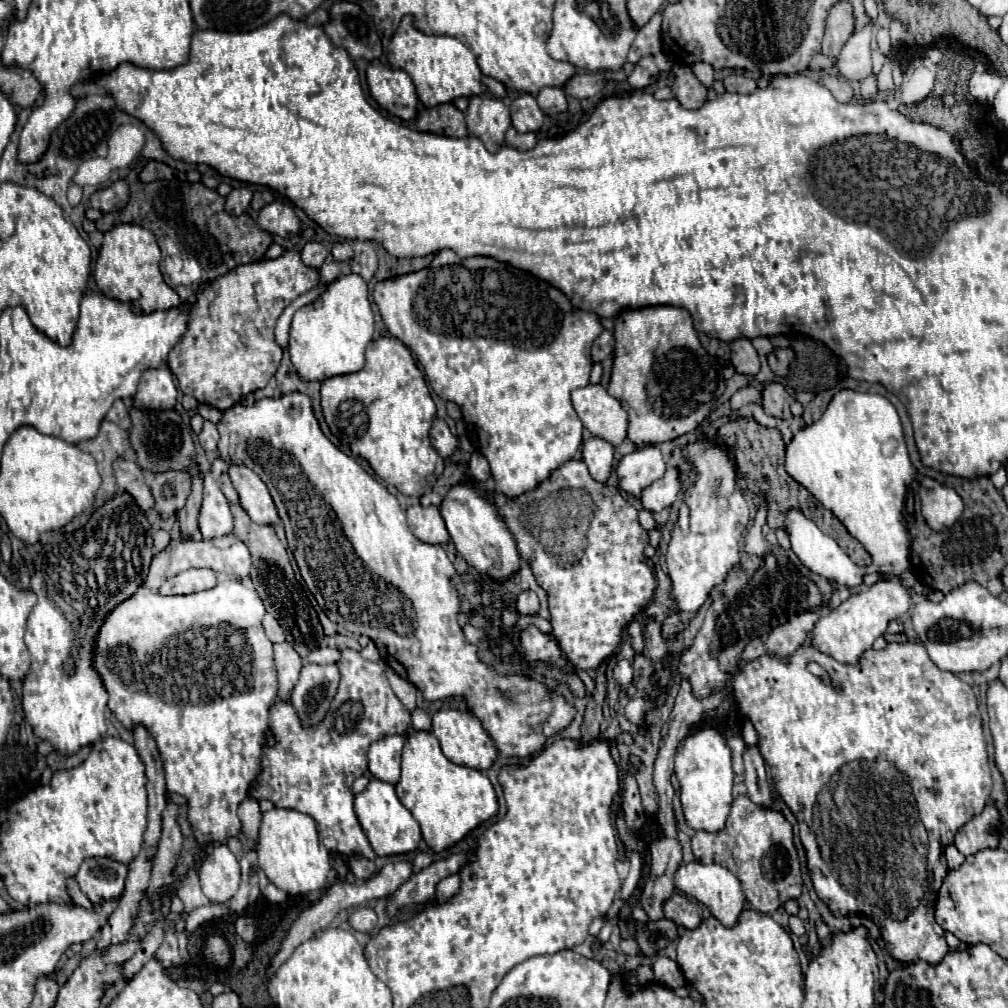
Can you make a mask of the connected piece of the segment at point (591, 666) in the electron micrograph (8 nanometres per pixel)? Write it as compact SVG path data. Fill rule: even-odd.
M569 460L561 464L543 484L541 498L549 490L559 490L565 486L603 490L603 526L595 528L595 562L587 562L587 548L583 558L571 568L561 568L555 558L551 558L539 542L531 544L531 554L521 554L537 580L537 584L549 594L549 612L553 636L561 652L581 670L597 670L597 666L615 652L621 642L623 630L635 618L635 614L647 606L655 592L655 576L651 566L645 564L645 546L649 542L647 532L639 526L637 510L619 494L617 488L599 484L591 478L583 460Z

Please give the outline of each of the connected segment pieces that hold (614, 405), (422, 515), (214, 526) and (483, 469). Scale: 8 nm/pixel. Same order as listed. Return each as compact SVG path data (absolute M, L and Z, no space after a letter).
M589 384L571 392L573 408L579 414L583 426L597 438L621 444L627 438L627 412L621 402L607 394L601 384Z
M421 504L409 506L407 524L421 542L427 542L427 544L449 542L449 532L445 528L445 522L443 522L437 506L427 506L427 508Z
M205 480L199 530L205 540L227 536L233 532L233 514L217 480Z
M473 452L471 460L469 460L469 474L473 476L473 480L477 480L479 484L483 484L485 480L489 480L491 472L489 472L489 462L483 454Z

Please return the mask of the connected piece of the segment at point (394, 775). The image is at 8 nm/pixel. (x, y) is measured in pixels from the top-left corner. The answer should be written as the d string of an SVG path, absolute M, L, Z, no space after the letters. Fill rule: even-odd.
M385 736L383 740L377 740L369 748L369 770L373 778L397 784L401 770L401 750L405 744L405 736Z

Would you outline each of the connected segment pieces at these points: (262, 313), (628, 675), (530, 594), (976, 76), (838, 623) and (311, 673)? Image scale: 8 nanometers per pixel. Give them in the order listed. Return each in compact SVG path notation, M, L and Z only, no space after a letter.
M285 250L275 260L237 266L209 282L189 312L185 334L167 354L181 392L223 412L241 396L265 388L283 356L273 338L273 326L285 306L317 284L319 272L305 266L297 250Z
M621 660L615 668L615 680L621 684L621 688L629 694L629 684L633 686L633 668L631 668L631 662L629 660Z
M523 590L519 596L517 596L517 602L515 602L515 610L523 616L533 616L539 612L539 598L533 590Z
M991 70L973 72L973 76L969 80L969 92L975 100L989 104L995 98L995 94L999 92L1001 84L1003 84L1003 78L997 72L991 72Z
M883 576L867 592L851 596L839 608L831 610L829 616L821 616L813 630L813 646L821 648L821 652L833 656L839 662L855 664L861 652L865 652L865 648L871 648L875 638L883 636L889 620L903 616L909 610L909 606L911 606L911 590L903 586L901 578Z
M305 664L301 668L299 682L291 696L291 706L295 708L303 726L317 726L337 692L339 684L339 668L337 664L319 666L319 664Z

